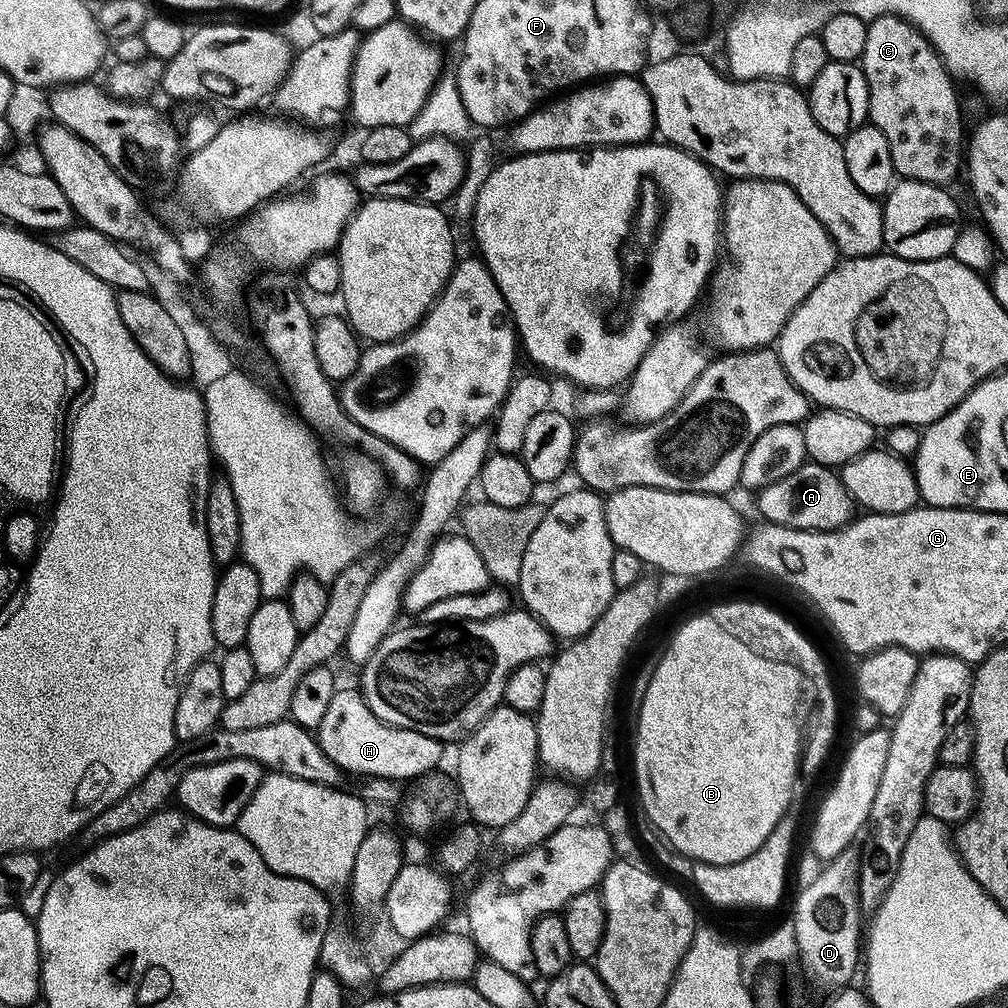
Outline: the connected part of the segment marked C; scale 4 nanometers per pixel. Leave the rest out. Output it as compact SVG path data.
M880 16L868 25L866 50L862 50L858 63L866 74L870 90L868 120L878 130L882 130L882 134L886 134L886 142L890 142L893 173L906 180L951 185L951 180L962 172L962 161L966 156L966 128L964 132L960 100L956 97L957 85L944 69L944 63L932 44L913 24L902 17Z

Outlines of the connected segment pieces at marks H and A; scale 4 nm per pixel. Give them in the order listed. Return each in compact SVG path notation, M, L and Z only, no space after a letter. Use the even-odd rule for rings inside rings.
M341 687L336 691L321 724L314 730L315 738L330 762L356 778L377 776L393 782L408 779L411 781L439 769L436 767L444 756L445 748L441 741L426 734L418 734L418 730L399 728L382 722L374 714L374 710L370 710L363 695L353 688Z
M805 462L794 474L786 474L786 478L778 478L778 482L770 482L765 488L755 493L756 508L769 524L810 530L811 532L829 532L841 528L853 519L854 501L852 495L845 490L839 475L829 465Z

